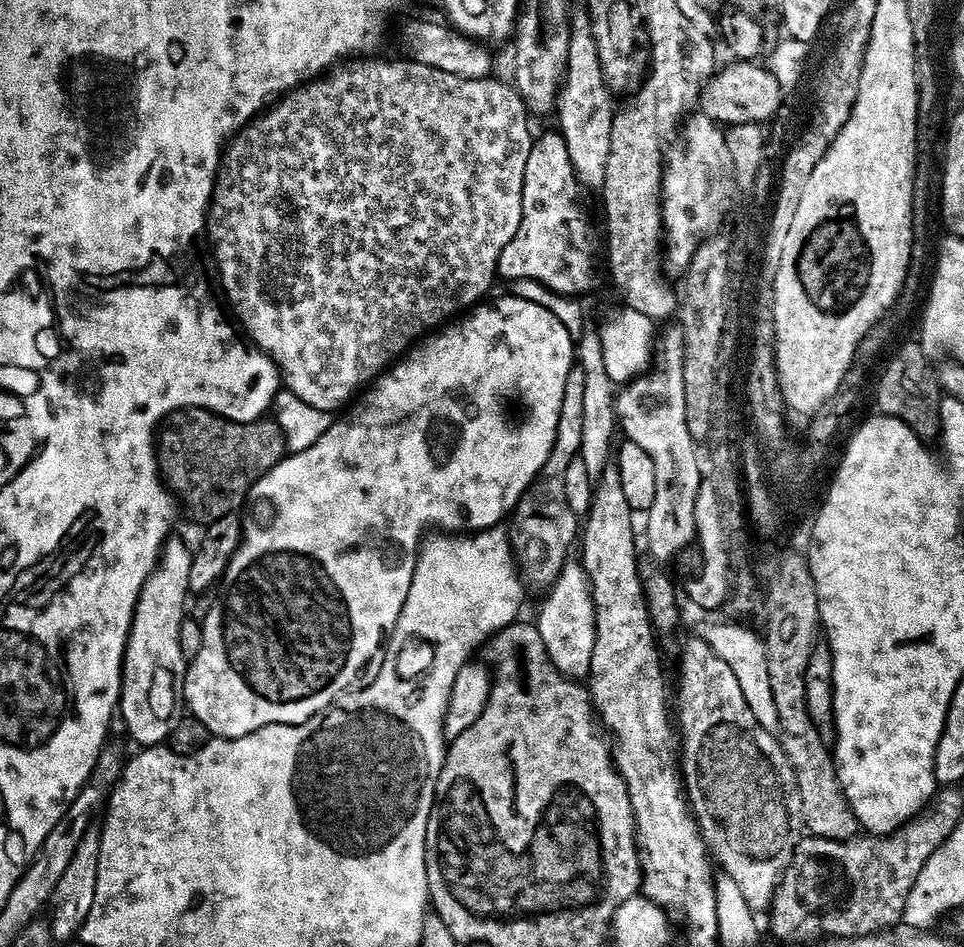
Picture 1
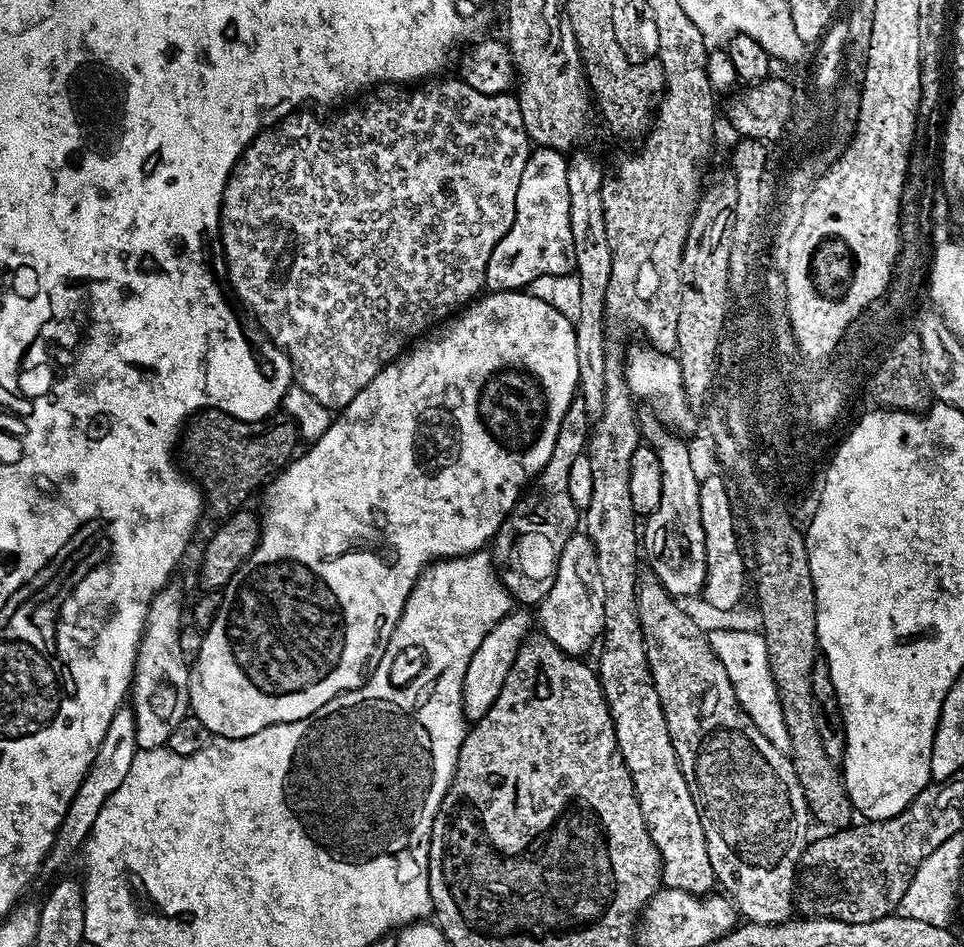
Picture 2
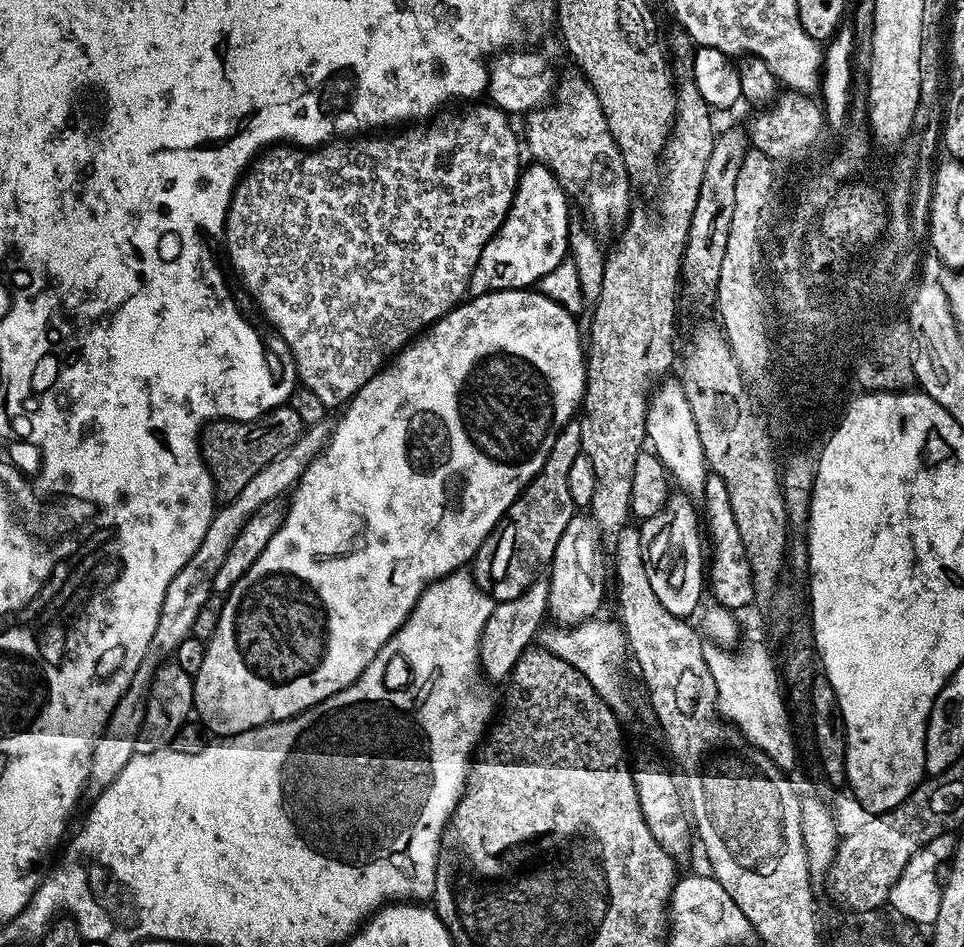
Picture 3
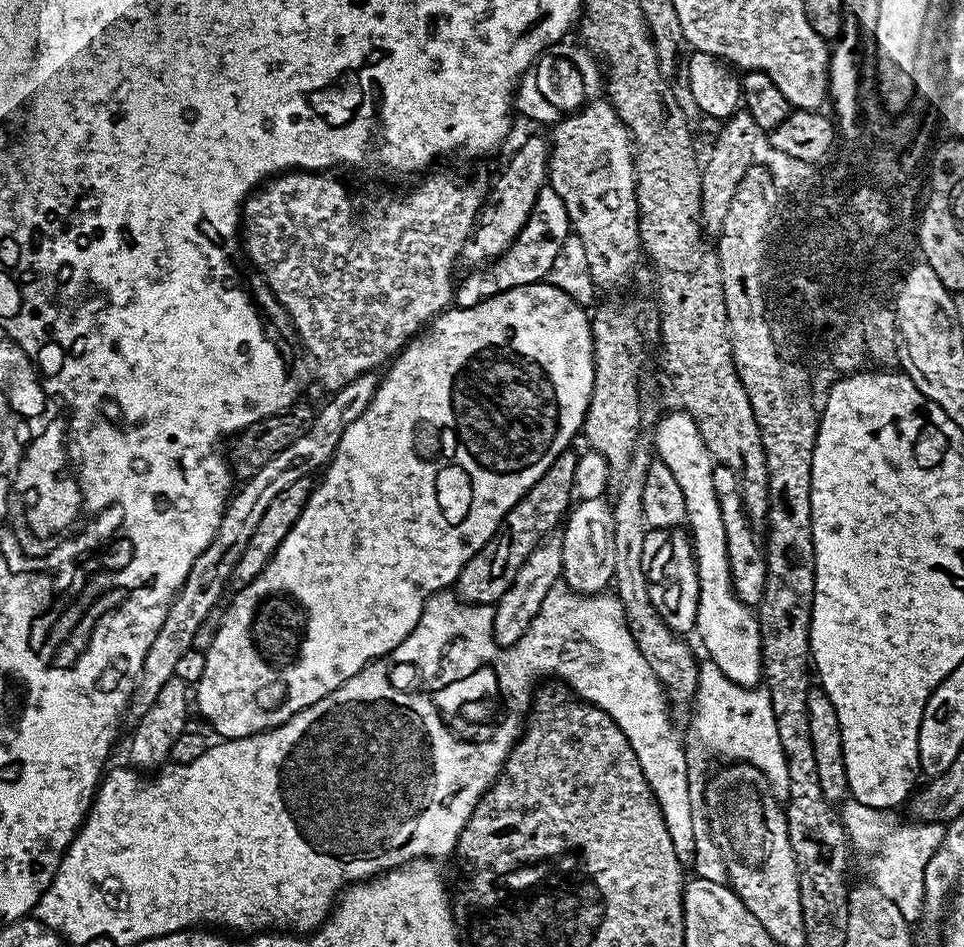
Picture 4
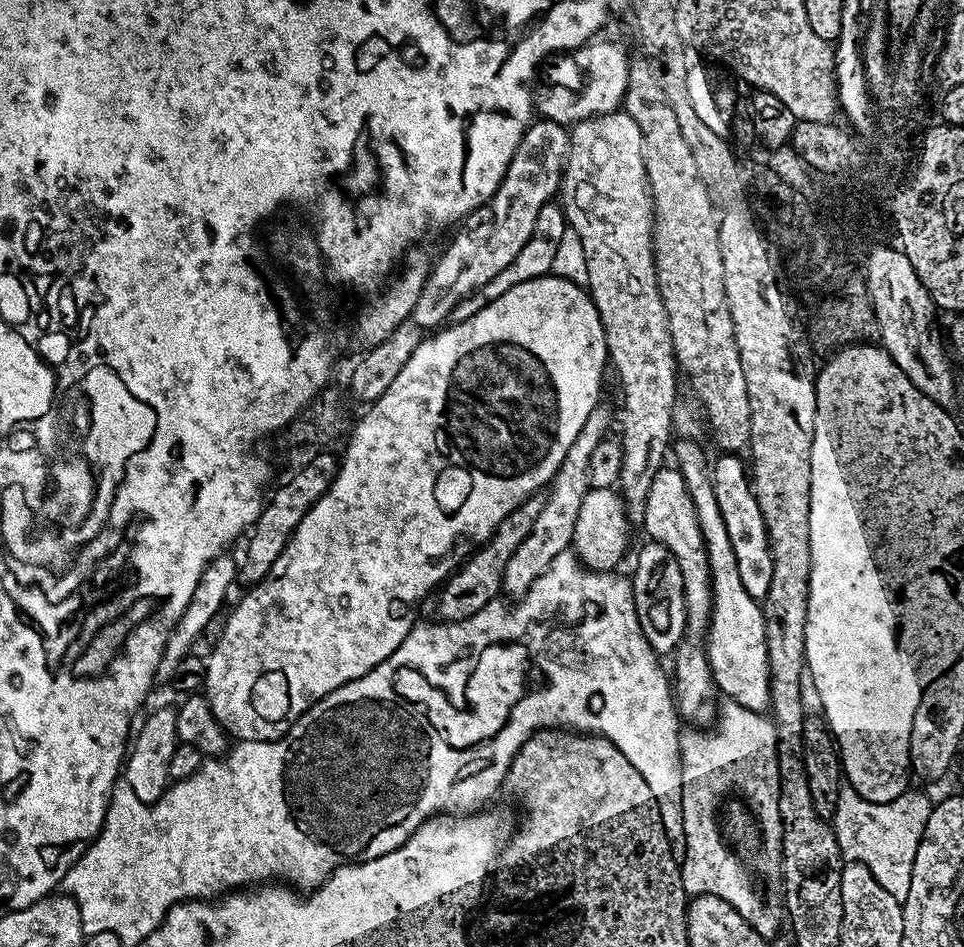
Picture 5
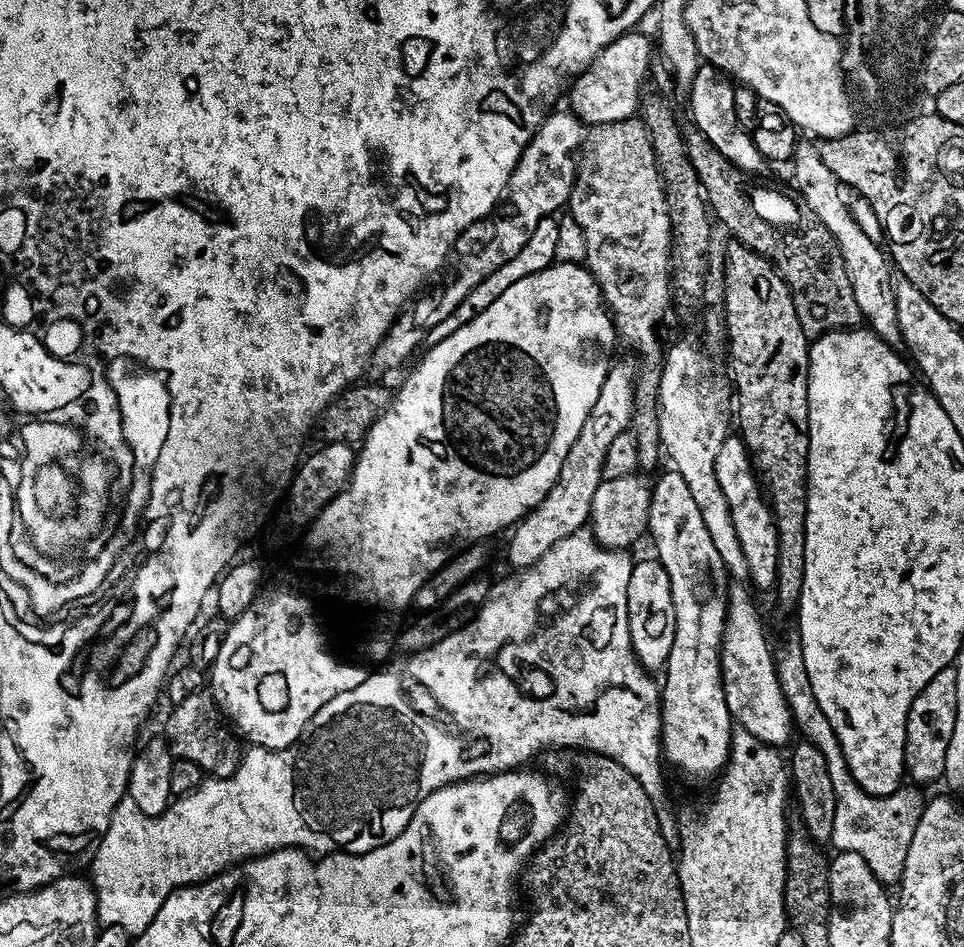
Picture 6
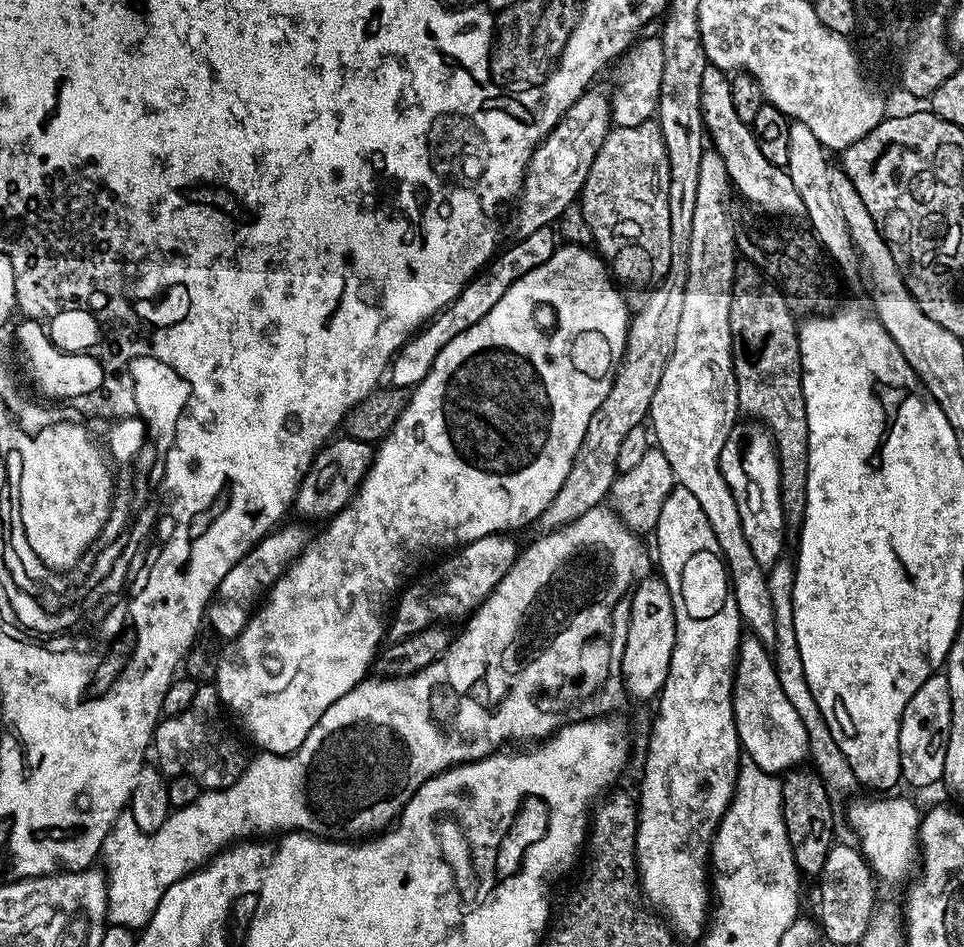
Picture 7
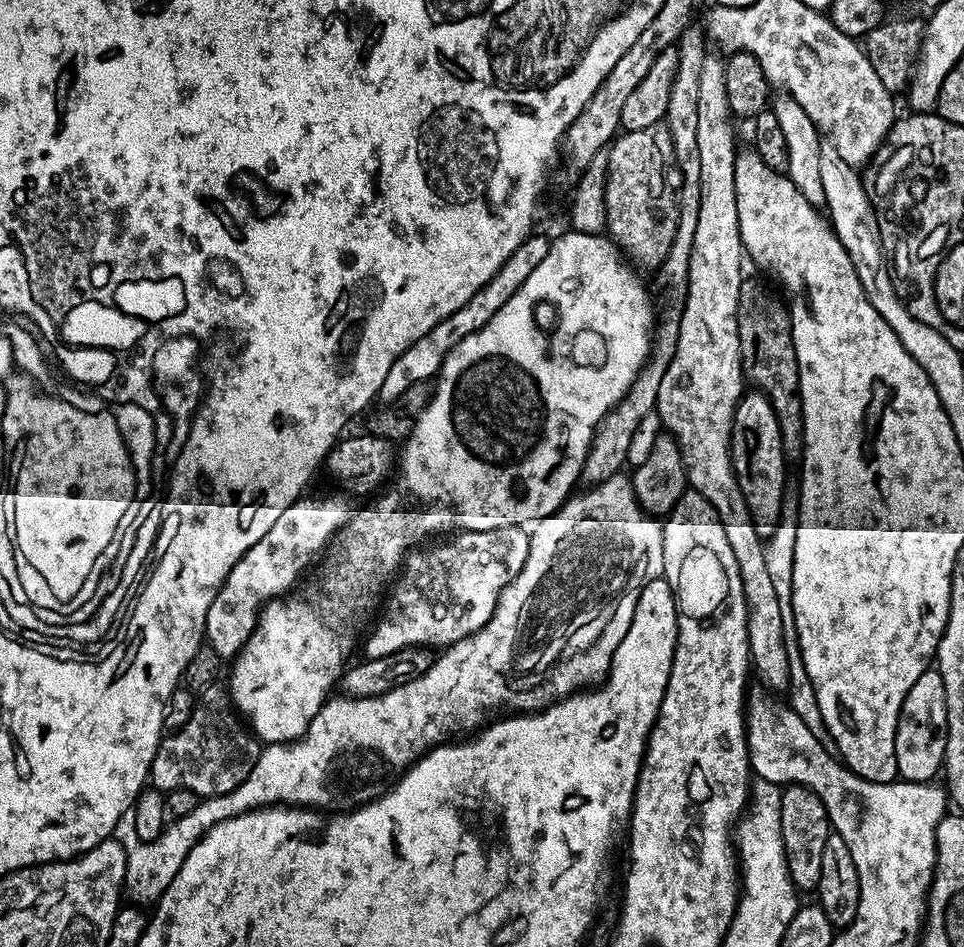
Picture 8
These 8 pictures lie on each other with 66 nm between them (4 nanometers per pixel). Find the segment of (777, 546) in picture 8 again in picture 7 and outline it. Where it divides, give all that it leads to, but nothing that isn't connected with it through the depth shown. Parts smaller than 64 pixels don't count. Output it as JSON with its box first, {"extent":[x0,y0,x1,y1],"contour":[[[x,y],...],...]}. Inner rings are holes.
{"extent":[767,558,856,799],"contour":[[[781,558],[774,567],[767,569],[768,589],[770,598],[774,602],[774,618],[776,619],[776,645],[774,647],[774,663],[778,674],[779,685],[786,693],[791,706],[797,711],[802,724],[806,726],[808,738],[809,759],[812,761],[815,771],[823,779],[827,793],[834,799],[839,797],[839,792],[848,792],[855,789],[856,776],[846,762],[845,755],[838,748],[833,734],[830,732],[829,724],[822,716],[818,704],[810,693],[809,683],[806,682],[805,671],[802,667],[801,651],[798,650],[797,634],[794,632],[794,606],[792,605],[792,591],[796,581],[796,569],[793,561],[788,558]]]}

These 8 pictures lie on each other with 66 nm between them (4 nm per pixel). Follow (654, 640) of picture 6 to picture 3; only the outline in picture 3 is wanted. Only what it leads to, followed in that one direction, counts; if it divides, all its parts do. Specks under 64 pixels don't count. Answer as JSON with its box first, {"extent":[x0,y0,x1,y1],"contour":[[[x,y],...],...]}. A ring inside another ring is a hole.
{"extent":[639,494,706,618],"contour":[[[672,494],[669,495],[668,502],[665,504],[664,509],[661,510],[658,514],[654,514],[651,518],[646,521],[643,521],[639,525],[640,530],[640,539],[646,542],[646,551],[644,554],[644,565],[646,566],[646,574],[650,578],[650,586],[654,586],[654,594],[658,594],[658,602],[662,602],[662,606],[666,606],[666,610],[670,610],[670,614],[674,614],[675,616],[683,616],[685,618],[691,617],[691,612],[695,610],[696,607],[699,609],[701,607],[700,604],[700,595],[705,595],[706,592],[706,548],[700,545],[700,532],[702,536],[702,528],[696,525],[696,516],[698,520],[698,514],[694,512],[694,508],[692,506],[693,501],[689,499],[687,495],[684,494]]]}

